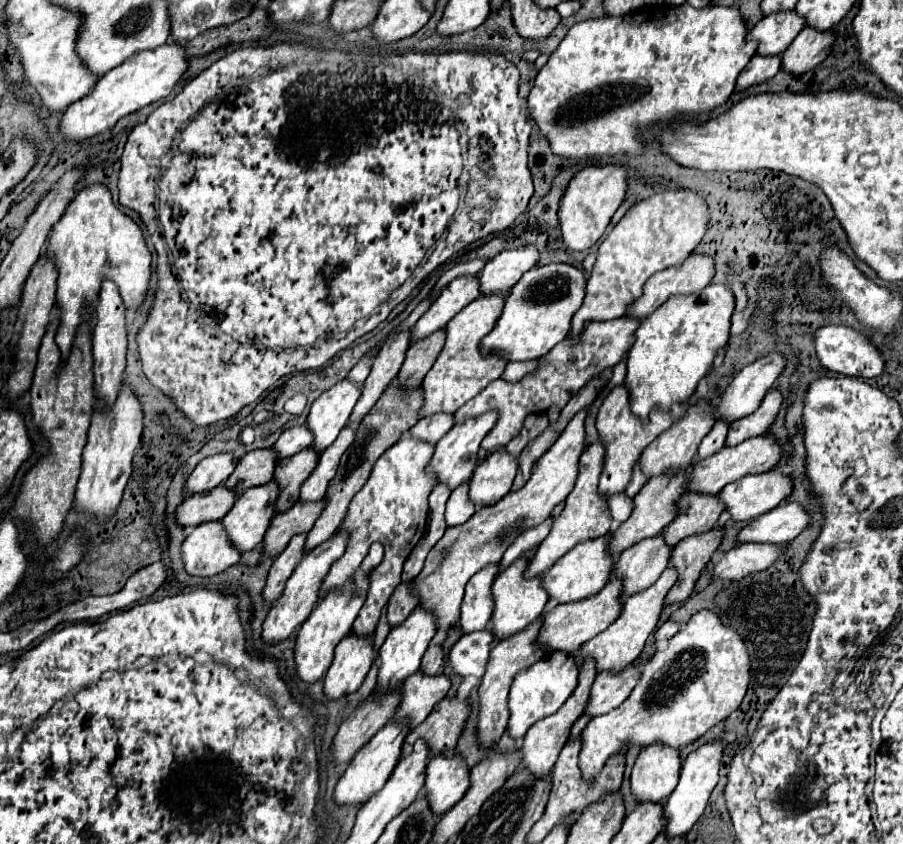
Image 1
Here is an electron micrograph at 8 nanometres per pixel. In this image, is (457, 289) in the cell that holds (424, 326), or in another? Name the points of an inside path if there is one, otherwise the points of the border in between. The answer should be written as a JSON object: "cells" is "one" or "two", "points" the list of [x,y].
{"cells":"one","points":[[444,311]]}

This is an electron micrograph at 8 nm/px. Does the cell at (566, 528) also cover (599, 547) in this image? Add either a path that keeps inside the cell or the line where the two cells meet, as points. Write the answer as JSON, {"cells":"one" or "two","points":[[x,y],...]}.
{"cells":"two","points":[[542,575],[576,544],[592,540],[592,538],[599,538],[611,532]]}

